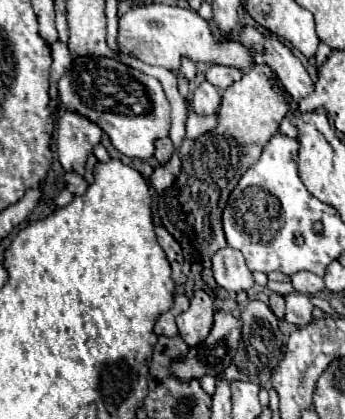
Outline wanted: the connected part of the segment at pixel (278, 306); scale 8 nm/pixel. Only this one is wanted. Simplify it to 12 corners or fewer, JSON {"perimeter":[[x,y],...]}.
{"perimeter":[[272,293],[268,303],[278,319],[286,313],[284,295]]}

